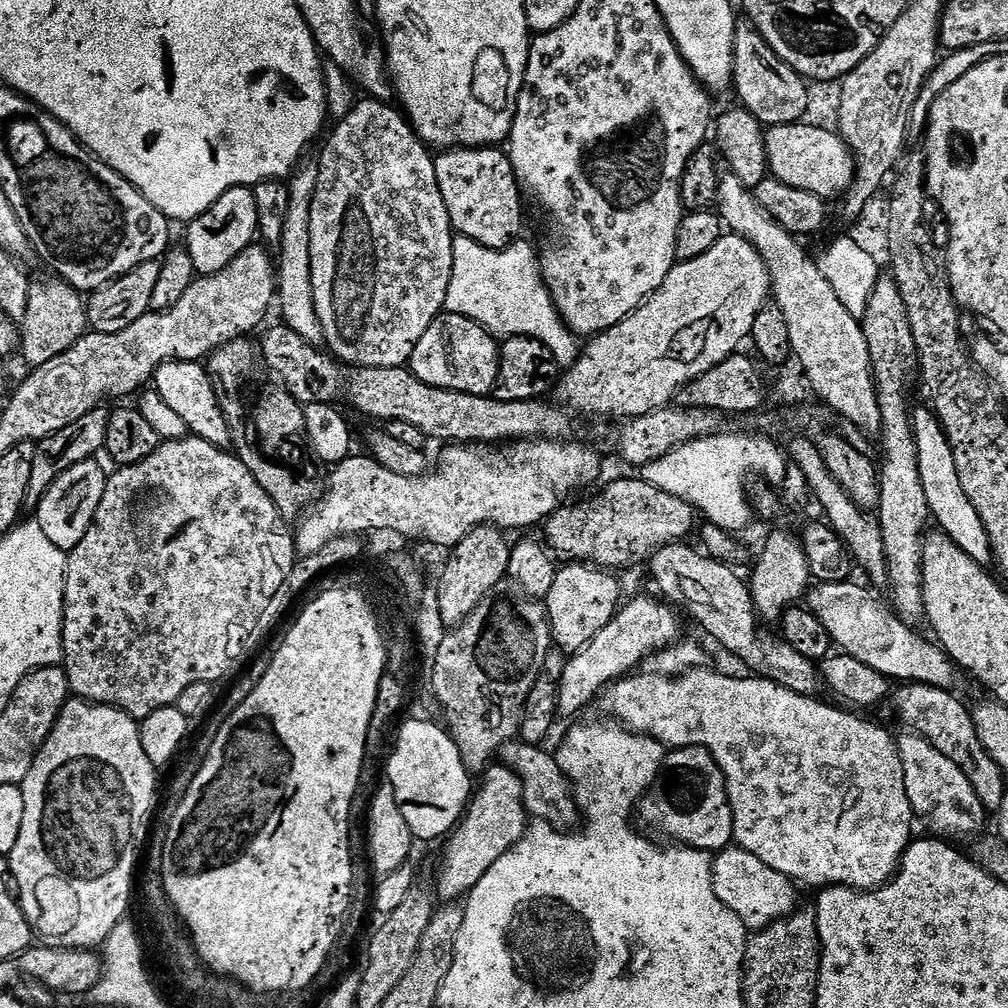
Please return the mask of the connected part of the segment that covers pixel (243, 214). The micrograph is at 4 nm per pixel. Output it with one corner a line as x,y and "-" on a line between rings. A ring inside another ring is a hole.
251,187
231,188
210,206
196,220
187,225
188,241
186,247
197,273
200,276
218,274
218,270
226,270
242,250
251,248
260,230
260,215
256,193

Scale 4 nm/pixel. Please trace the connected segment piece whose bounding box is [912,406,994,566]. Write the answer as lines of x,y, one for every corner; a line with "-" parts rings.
931,407
916,408
912,413
912,429
918,446
918,474
922,478
922,490
926,490
926,502
931,519
939,531
944,532
974,562
985,566
993,563
992,543
988,540
986,526
982,526
982,518
978,510
966,498
966,490
962,490
962,482
958,482
958,466
954,466
954,450
950,450
950,442
944,433
944,427

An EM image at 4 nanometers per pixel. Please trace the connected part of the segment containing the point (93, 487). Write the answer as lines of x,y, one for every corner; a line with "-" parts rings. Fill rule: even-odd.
89,459
66,470
46,490
39,502
38,522
42,526
42,530
46,534
46,538
50,538
50,542
54,542
54,546
58,546
65,554
76,548
78,542
82,542
82,538
86,538
96,517
98,502
102,502
102,494
108,485
106,472
103,472
96,463
95,459

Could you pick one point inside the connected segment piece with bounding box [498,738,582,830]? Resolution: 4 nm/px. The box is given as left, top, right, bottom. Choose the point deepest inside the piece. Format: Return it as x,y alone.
548,796

